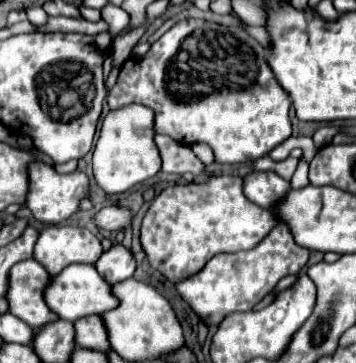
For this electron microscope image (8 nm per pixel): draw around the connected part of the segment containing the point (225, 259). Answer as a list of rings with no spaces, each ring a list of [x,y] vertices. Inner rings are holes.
[[[279,223],[255,249],[219,253],[211,257],[201,271],[175,283],[175,289],[183,301],[187,301],[189,307],[205,321],[205,325],[219,325],[229,313],[251,311],[285,275],[299,273],[307,261],[309,249],[295,243],[287,223]]]

